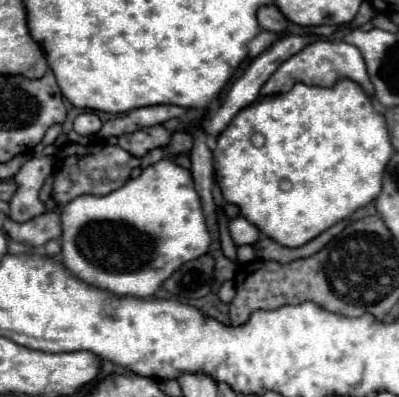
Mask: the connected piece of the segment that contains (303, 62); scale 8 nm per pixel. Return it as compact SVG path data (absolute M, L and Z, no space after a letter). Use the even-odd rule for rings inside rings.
M315 41L307 45L301 53L287 59L261 87L259 97L267 97L273 93L287 93L295 83L307 83L307 85L319 85L319 87L331 87L337 79L347 77L357 81L367 93L373 91L373 85L369 85L369 77L365 73L365 61L357 47L343 43L343 41Z

